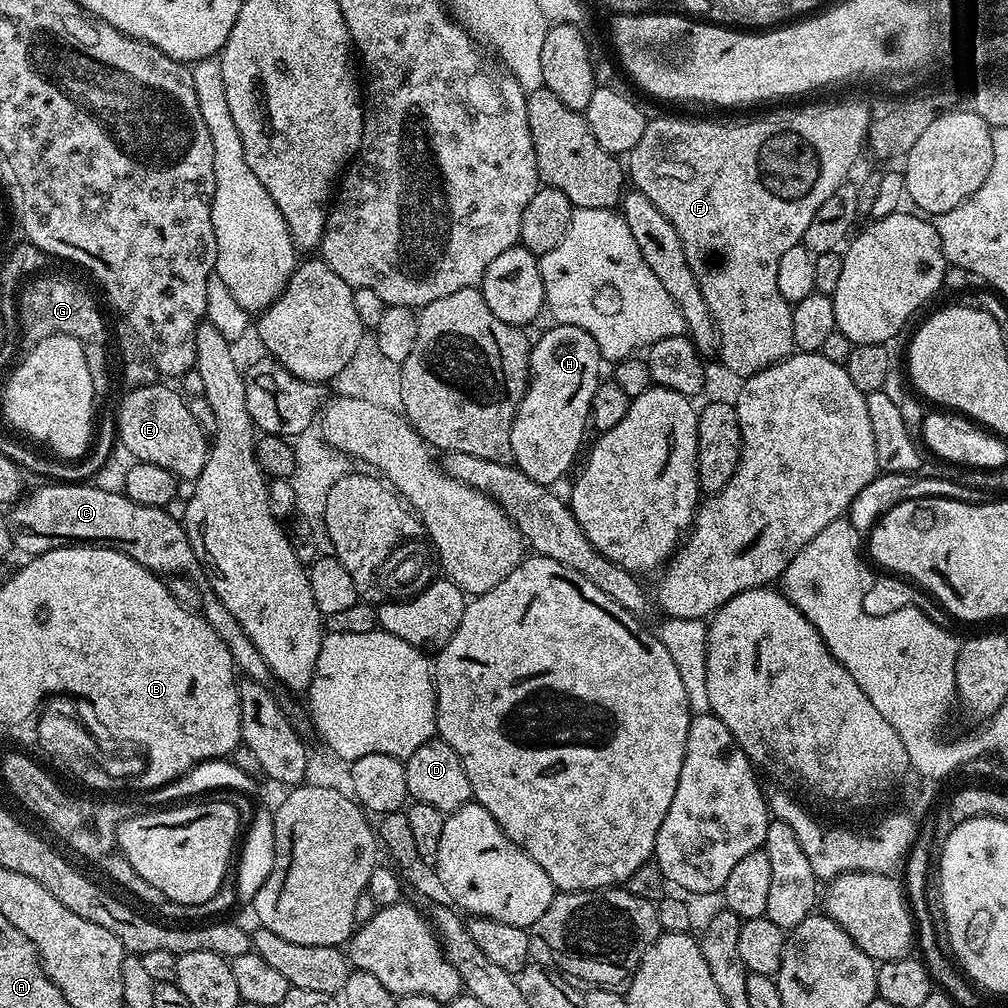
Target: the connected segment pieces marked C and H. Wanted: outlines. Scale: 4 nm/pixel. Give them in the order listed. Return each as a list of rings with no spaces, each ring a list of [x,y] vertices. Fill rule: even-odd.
[[[44,482],[41,488],[25,495],[17,501],[9,511],[9,523],[12,532],[13,547],[19,552],[28,552],[29,557],[41,556],[61,546],[68,546],[75,542],[80,546],[99,546],[113,548],[126,554],[142,567],[157,574],[184,574],[197,567],[196,555],[184,532],[184,525],[179,519],[171,516],[171,511],[150,506],[138,506],[123,492],[111,493],[100,490],[92,482]]]
[[[553,323],[552,328],[548,328],[540,337],[535,337],[534,343],[530,348],[530,355],[528,358],[528,371],[530,379],[528,388],[524,392],[522,402],[516,411],[516,417],[512,423],[510,430],[510,446],[512,447],[512,459],[515,467],[519,468],[521,472],[525,472],[531,480],[536,484],[543,484],[545,486],[555,485],[555,480],[560,480],[572,468],[572,463],[576,460],[576,455],[580,452],[580,443],[584,440],[584,431],[589,431],[590,428],[590,413],[592,410],[592,399],[594,398],[594,390],[600,385],[602,373],[600,373],[600,364],[602,365],[602,357],[598,346],[594,342],[594,338],[590,338],[590,334],[586,334],[586,330],[582,330],[578,326],[570,326],[569,324]]]

